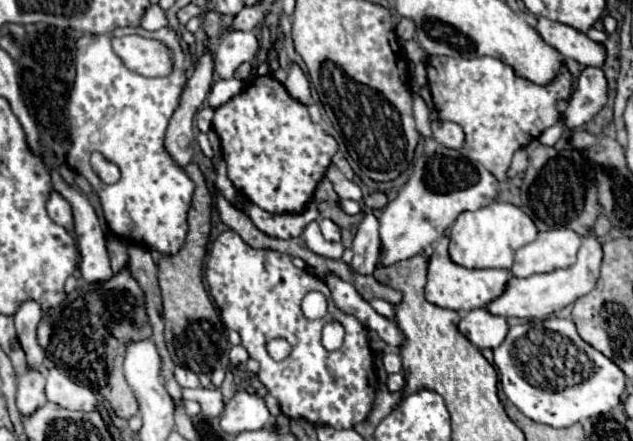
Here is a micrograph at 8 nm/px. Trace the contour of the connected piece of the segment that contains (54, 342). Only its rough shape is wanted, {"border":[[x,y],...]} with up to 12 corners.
{"border":[[129,268],[81,284],[47,310],[47,358],[139,412],[123,376],[125,344],[151,338],[145,296]]}

